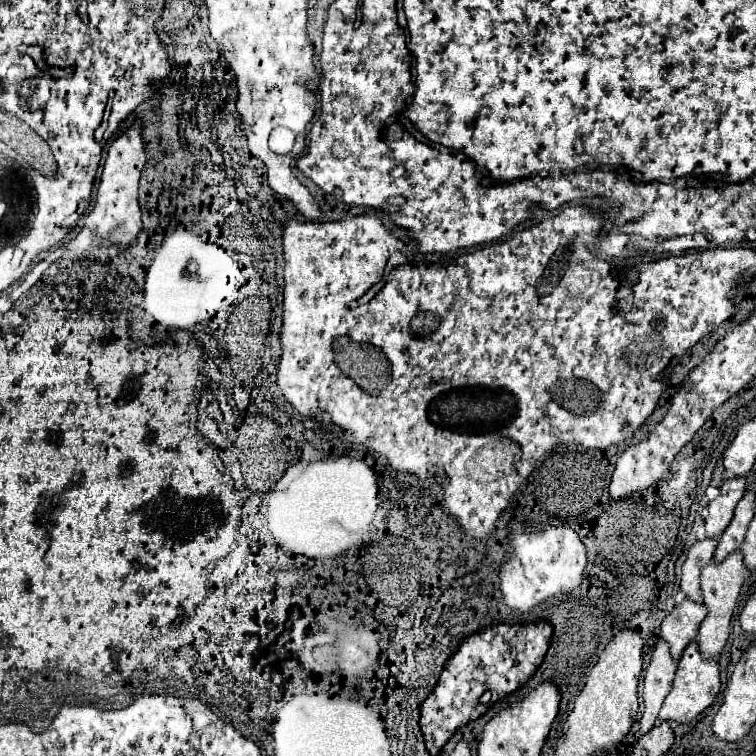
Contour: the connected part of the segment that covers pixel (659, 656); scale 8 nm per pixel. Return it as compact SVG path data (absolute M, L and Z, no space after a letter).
M659 640L651 654L651 664L643 678L643 716L641 716L641 732L647 732L655 726L657 714L663 706L663 700L667 692L671 690L673 678L675 678L677 664L669 654L669 644L665 640Z

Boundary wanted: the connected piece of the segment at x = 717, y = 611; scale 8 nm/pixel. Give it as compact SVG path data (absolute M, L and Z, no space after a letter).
M737 550L735 554L731 554L727 560L723 560L721 564L707 564L701 572L701 590L703 590L703 596L705 596L705 606L707 606L707 616L699 628L699 634L697 634L697 644L699 644L699 652L703 658L711 658L715 660L727 638L729 638L729 626L731 626L731 618L733 618L733 612L735 612L735 604L737 604L737 598L739 598L739 592L741 592L741 586L745 582L745 576L747 576L747 570L743 566L743 554Z

